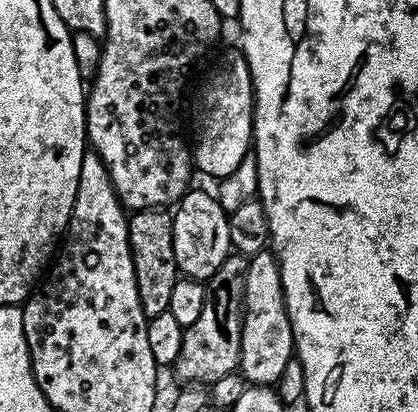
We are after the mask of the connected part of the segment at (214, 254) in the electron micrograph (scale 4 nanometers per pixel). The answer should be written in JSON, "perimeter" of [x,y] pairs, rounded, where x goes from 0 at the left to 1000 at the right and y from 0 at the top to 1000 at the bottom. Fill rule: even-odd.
{"perimeter":[[[455,461],[433,478],[414,515],[414,585],[419,587],[419,636],[435,672],[495,684],[533,646],[553,604],[548,517],[533,510],[507,464]]]}

